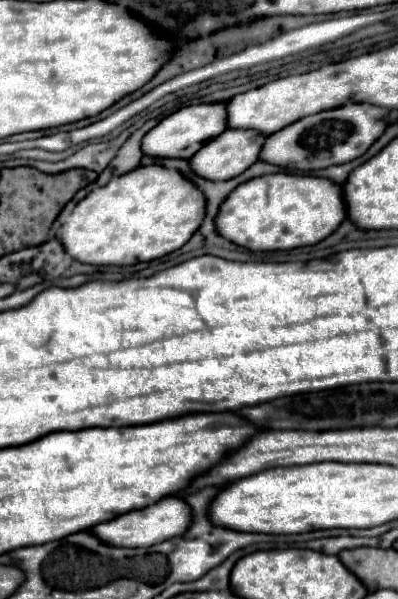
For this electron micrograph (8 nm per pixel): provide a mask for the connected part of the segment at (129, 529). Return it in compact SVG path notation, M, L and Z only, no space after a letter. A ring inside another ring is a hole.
M174 496L174 498L162 498L162 502L156 502L154 506L148 506L146 510L134 510L130 514L122 514L110 522L102 522L92 528L94 534L102 534L106 542L112 546L152 546L158 542L164 542L166 538L174 538L184 534L192 524L192 508L186 504L186 500Z

